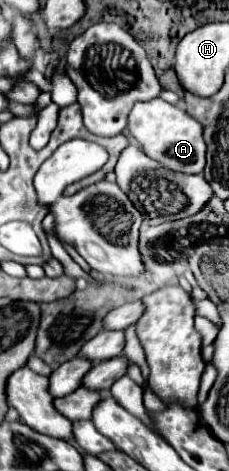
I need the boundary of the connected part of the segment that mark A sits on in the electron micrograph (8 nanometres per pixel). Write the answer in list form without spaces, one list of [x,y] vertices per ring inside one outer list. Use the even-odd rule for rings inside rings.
[[[162,98],[136,102],[136,106],[128,116],[128,130],[130,130],[130,136],[138,140],[142,150],[146,150],[150,158],[162,162],[162,166],[174,172],[186,172],[186,174],[198,174],[204,170],[206,144],[202,138],[202,124],[182,108],[172,106]]]

